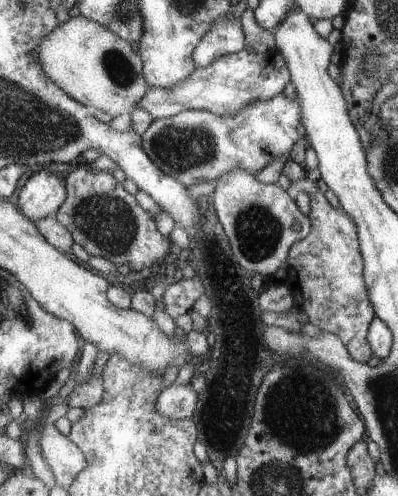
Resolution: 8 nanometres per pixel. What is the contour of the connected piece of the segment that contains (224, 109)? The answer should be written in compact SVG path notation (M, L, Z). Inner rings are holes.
M275 46L264 53L252 53L244 50L228 54L208 67L198 68L176 88L150 88L148 94L136 104L136 109L148 112L154 120L174 117L190 109L208 110L218 116L236 114L254 102L274 100L285 92L292 83L291 73L285 57Z

